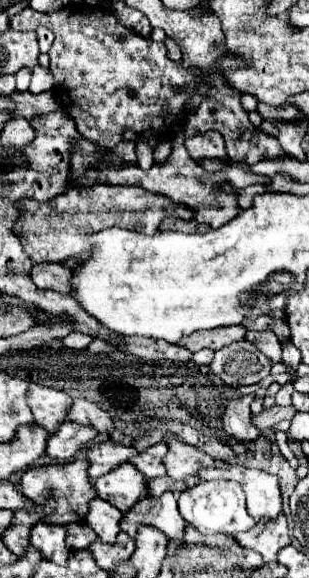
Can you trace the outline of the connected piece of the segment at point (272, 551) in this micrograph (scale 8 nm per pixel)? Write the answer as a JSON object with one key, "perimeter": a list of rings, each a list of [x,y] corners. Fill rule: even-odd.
{"perimeter":[[[280,514],[276,520],[268,520],[268,522],[258,522],[252,530],[242,532],[236,536],[238,544],[242,544],[244,548],[256,550],[262,554],[264,562],[276,562],[278,558],[278,550],[282,550],[282,546],[290,544],[290,536],[288,536],[288,524],[284,514]]]}

